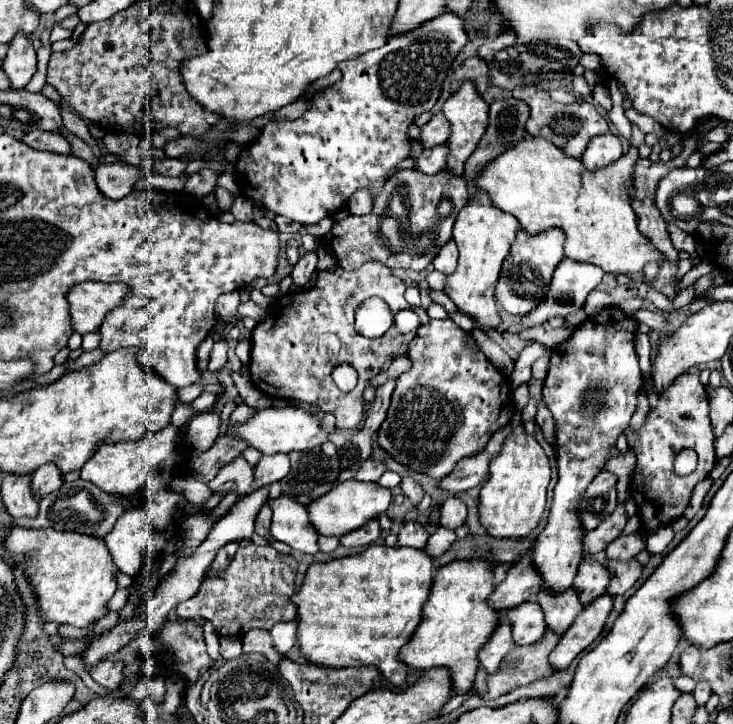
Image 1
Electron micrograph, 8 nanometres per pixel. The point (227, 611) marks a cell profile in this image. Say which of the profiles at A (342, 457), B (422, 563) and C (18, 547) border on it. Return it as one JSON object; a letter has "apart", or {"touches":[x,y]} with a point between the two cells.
{"A":"apart","B":{"touches":[294,605]},"C":"apart"}

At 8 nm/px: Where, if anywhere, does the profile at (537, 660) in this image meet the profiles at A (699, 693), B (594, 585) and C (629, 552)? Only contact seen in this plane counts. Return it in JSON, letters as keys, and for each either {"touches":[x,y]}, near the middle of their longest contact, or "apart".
{"A":"apart","B":"apart","C":"apart"}

